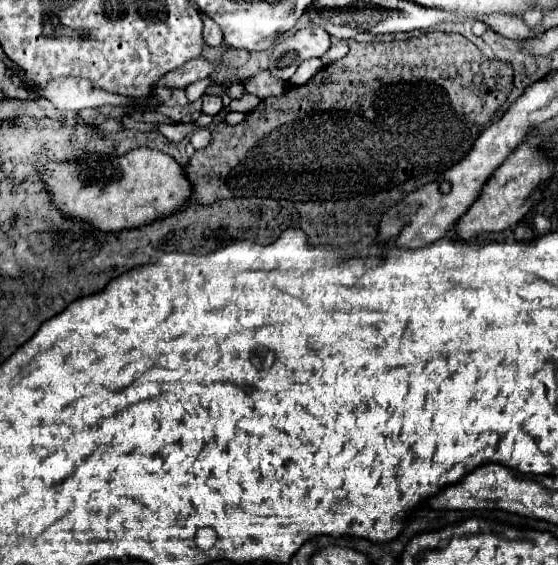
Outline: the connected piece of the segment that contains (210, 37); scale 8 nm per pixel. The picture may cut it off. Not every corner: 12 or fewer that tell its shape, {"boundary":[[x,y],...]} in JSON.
{"boundary":[[203,16],[205,42],[221,46],[221,28]]}

